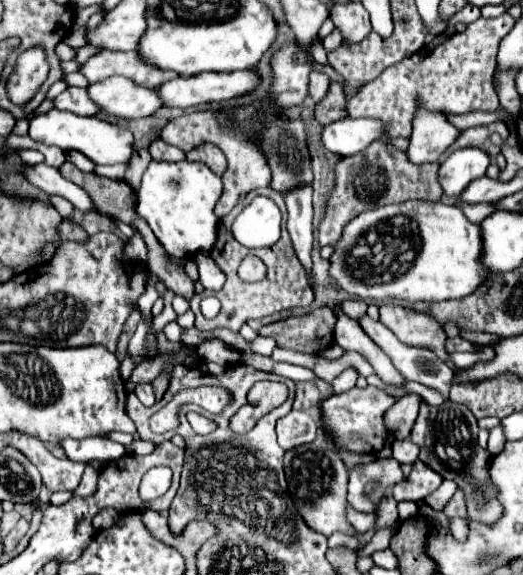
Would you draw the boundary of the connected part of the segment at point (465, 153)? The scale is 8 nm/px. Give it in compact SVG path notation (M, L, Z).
M465 147L453 151L439 167L439 185L445 195L459 197L473 179L485 175L489 167L489 155L481 147Z

